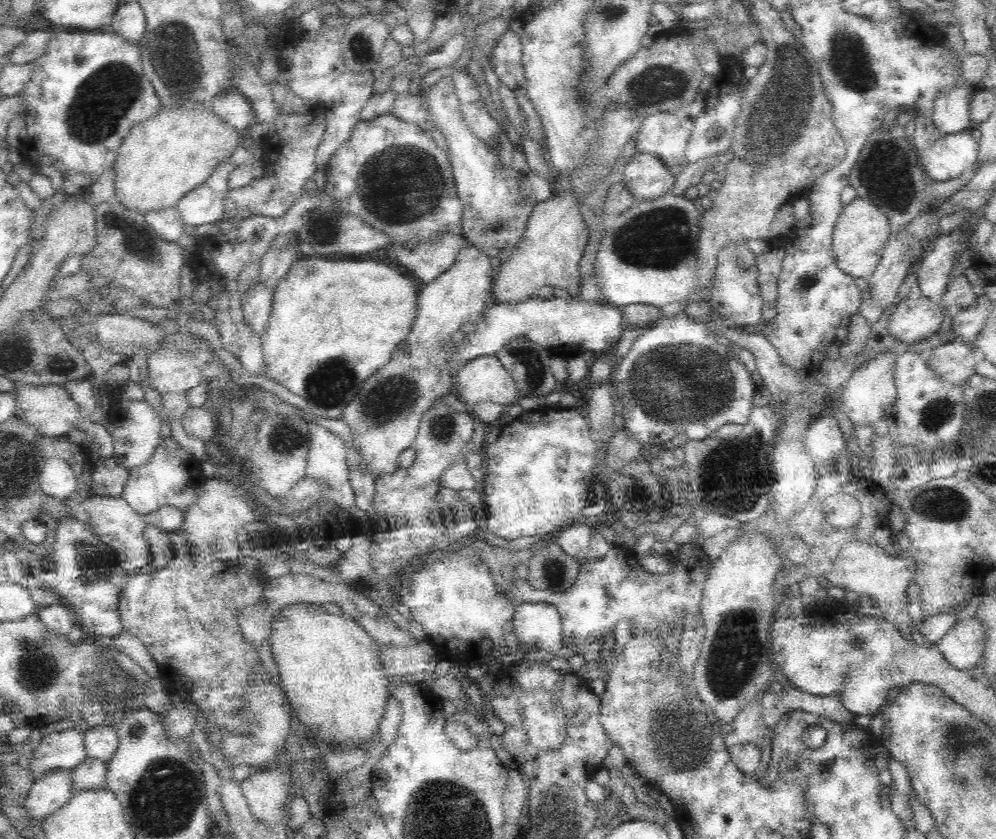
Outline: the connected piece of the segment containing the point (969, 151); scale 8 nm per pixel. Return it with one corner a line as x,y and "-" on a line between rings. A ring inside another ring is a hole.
913,115
913,120
916,120
916,132
914,132
914,148
918,152
920,166
923,167
923,172
933,181
947,181
958,178
962,172
966,171
976,162
979,144
971,135
970,129
957,133
946,134
938,131
932,120
922,118
922,116

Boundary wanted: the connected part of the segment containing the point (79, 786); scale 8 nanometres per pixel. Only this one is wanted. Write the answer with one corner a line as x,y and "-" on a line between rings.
86,758
68,771
74,792
102,790
105,786
107,762

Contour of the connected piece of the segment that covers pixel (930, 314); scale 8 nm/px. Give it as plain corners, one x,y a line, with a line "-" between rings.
903,298
888,318
888,331
901,342
920,342
938,332
945,312
929,298

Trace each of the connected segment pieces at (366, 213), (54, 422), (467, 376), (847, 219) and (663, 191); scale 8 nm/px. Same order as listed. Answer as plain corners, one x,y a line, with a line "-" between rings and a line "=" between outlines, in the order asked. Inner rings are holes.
392,113
366,122
361,120
352,129
350,138
330,157
325,168
326,186
323,193
334,198
335,208
339,212
358,216
370,227
384,232
389,239
388,247
412,248
436,236
461,235
464,206
458,197
451,162
446,154
447,150
436,148
430,131
414,122
400,120
=
28,384
15,388
16,410
14,414
18,419
24,420
34,427
42,436
61,437
72,428
81,427
78,422
80,407
72,400
70,393
63,385
55,384
=
494,354
474,357
454,374
454,390
470,407
484,401
508,407
519,398
516,382
=
856,197
846,205
833,231
831,253
838,269
854,279
870,278
880,263
884,247
891,236
890,220
866,198
=
636,153
623,170
622,181
638,201
654,201
672,193
675,176
657,156

